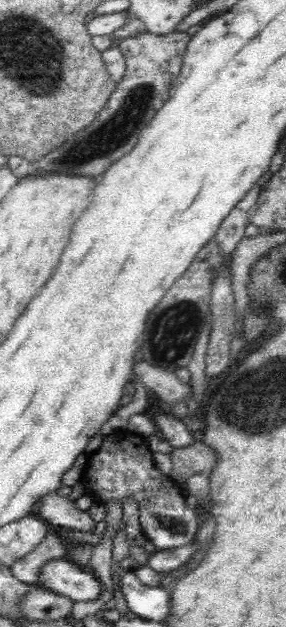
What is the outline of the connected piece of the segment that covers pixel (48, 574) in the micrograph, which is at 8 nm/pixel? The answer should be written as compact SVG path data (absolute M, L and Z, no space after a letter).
M60 558L49 560L40 568L34 586L46 587L72 601L92 601L103 591L94 574Z

